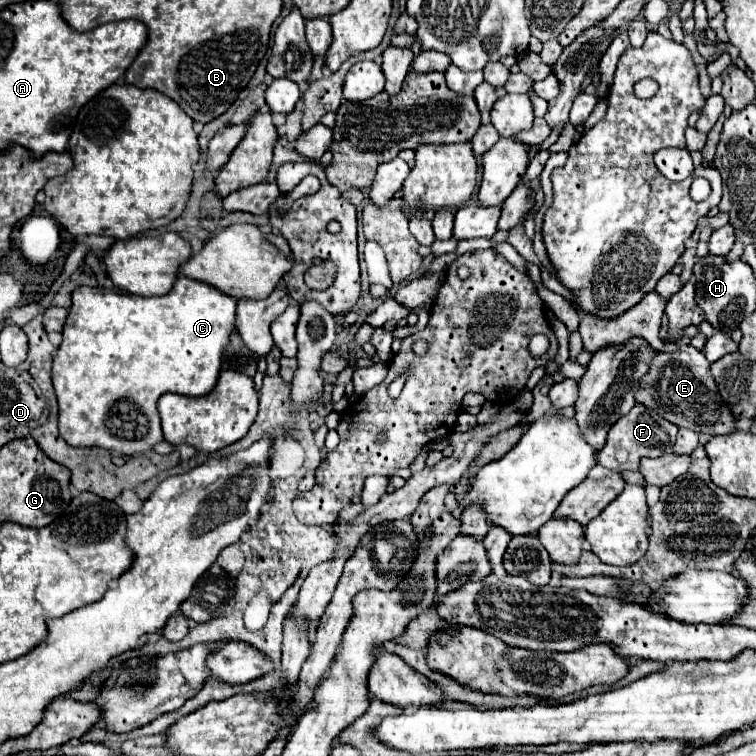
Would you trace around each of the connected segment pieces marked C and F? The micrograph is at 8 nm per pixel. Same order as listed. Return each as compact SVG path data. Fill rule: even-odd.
M178 277L174 289L168 295L162 297L140 297L140 295L130 295L130 293L120 293L120 291L110 291L104 287L78 287L72 291L72 307L68 313L68 319L64 323L62 331L62 345L58 347L58 353L52 361L52 383L58 399L58 427L60 435L68 445L74 447L100 447L110 451L112 455L122 455L122 457L132 457L136 453L146 453L150 451L156 443L164 441L162 437L162 427L160 427L160 415L156 409L156 401L164 393L177 393L188 397L200 397L210 393L218 381L220 373L220 363L222 363L222 351L228 345L228 337L234 329L234 309L236 309L236 299L222 295L216 287L204 285L200 281L188 279L188 277Z
M634 405L628 415L618 419L612 429L608 431L608 439L602 451L598 451L596 461L614 471L626 471L626 469L638 469L642 457L662 457L672 453L674 441L678 435L678 427L664 417L660 417L654 411L648 411L644 405Z

